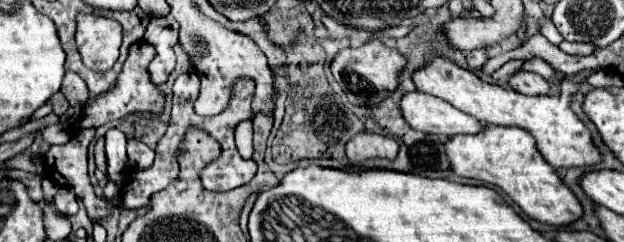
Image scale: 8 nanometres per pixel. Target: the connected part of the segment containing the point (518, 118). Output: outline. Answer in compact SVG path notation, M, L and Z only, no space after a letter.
M436 57L428 67L420 69L414 75L414 83L418 91L436 95L448 103L452 103L456 109L476 117L480 123L490 125L502 125L502 127L520 127L534 135L540 153L546 157L546 161L554 169L572 169L572 167L594 167L602 161L602 153L596 149L592 141L592 133L588 127L576 117L576 113L570 107L573 94L580 89L580 84L588 76L598 69L584 69L580 73L570 76L561 84L559 97L552 95L540 95L540 97L526 97L518 95L510 87L490 85L476 77L474 73L456 67L452 61Z

